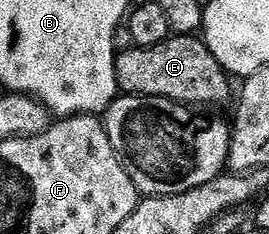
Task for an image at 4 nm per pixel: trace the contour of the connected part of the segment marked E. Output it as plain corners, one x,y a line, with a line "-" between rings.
172,35
164,43
153,47
129,46
129,51
121,50
116,57
116,86
125,95
145,95
146,97
162,97
184,107
199,109
199,107
220,107
228,98
233,98
233,80
224,66
210,53
203,38
196,35

